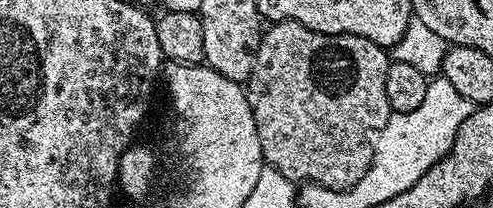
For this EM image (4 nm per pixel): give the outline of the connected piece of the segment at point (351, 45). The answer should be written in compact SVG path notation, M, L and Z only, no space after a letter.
M298 22L273 23L263 33L262 43L259 44L258 51L254 53L250 80L244 86L246 99L252 108L252 116L256 120L256 132L260 140L265 165L276 168L276 172L280 172L288 181L295 184L323 186L332 192L349 192L353 190L364 176L364 172L368 172L370 161L374 155L374 142L378 138L378 133L386 126L386 121L390 119L392 113L388 104L388 92L384 88L384 80L390 64L391 59L388 57L387 51L367 38L361 38L355 34L316 32L308 29L307 26L301 26Z

